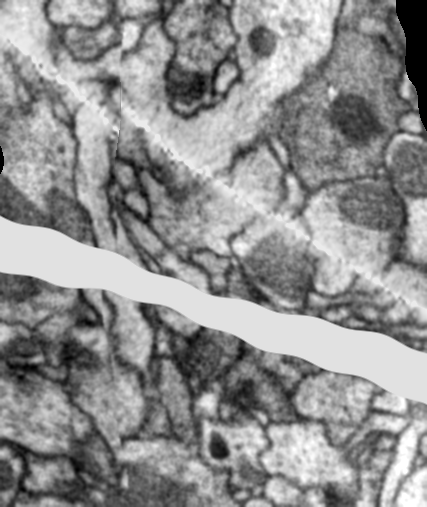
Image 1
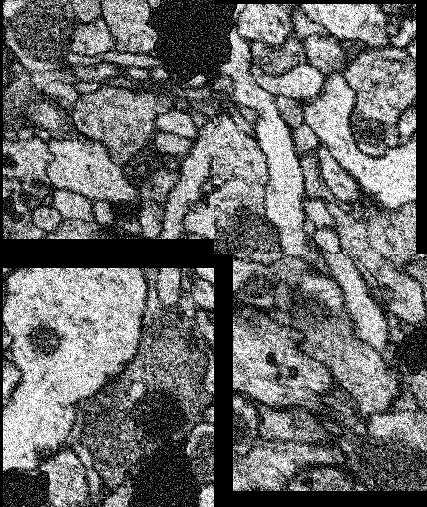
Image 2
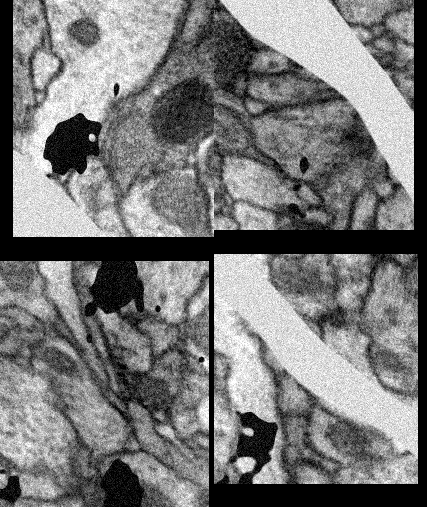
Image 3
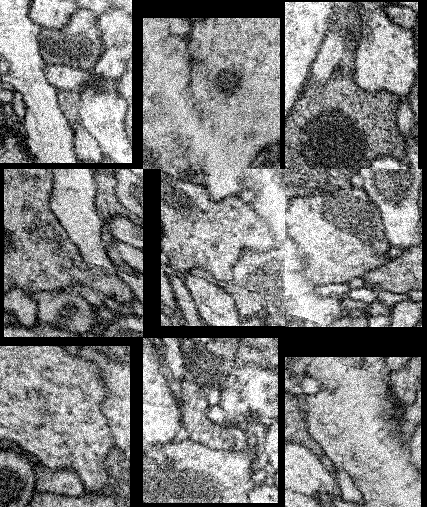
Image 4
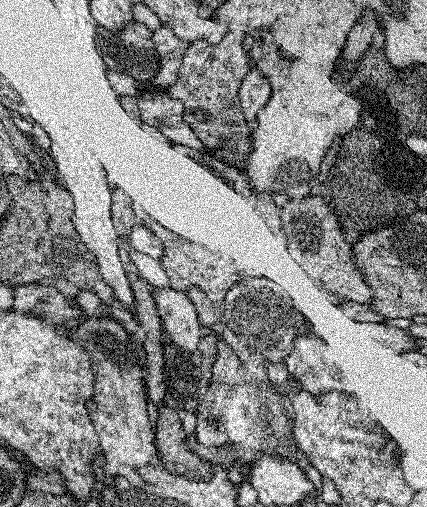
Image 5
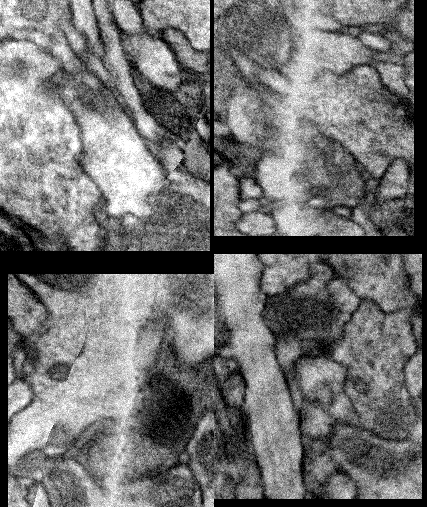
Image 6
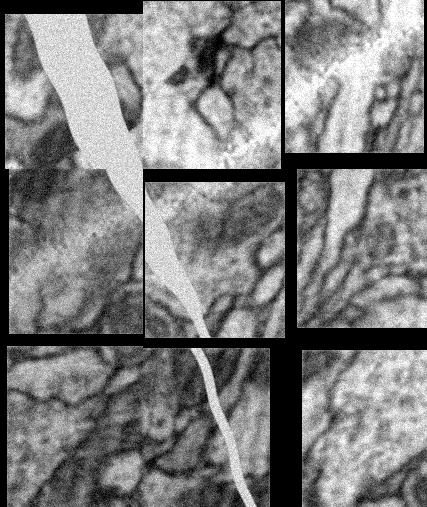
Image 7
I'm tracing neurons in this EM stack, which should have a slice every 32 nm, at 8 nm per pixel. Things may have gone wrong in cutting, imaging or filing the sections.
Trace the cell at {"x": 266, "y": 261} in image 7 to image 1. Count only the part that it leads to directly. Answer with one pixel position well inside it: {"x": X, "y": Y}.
{"x": 123, "y": 172}

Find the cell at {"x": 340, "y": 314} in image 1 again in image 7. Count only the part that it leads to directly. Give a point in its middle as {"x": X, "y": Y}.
{"x": 71, "y": 378}

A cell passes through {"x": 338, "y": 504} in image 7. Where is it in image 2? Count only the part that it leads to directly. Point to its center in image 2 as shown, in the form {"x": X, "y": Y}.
{"x": 255, "y": 356}

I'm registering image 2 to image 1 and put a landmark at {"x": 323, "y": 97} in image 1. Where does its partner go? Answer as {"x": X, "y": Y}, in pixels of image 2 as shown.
{"x": 126, "y": 396}

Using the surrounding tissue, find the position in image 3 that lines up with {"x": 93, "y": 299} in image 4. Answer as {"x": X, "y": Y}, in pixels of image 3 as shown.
{"x": 21, "y": 320}

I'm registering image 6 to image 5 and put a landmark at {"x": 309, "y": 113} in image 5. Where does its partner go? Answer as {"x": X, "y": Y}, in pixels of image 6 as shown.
{"x": 76, "y": 397}

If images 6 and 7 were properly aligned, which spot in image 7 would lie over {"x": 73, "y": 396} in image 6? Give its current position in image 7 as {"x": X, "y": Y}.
{"x": 164, "y": 129}

